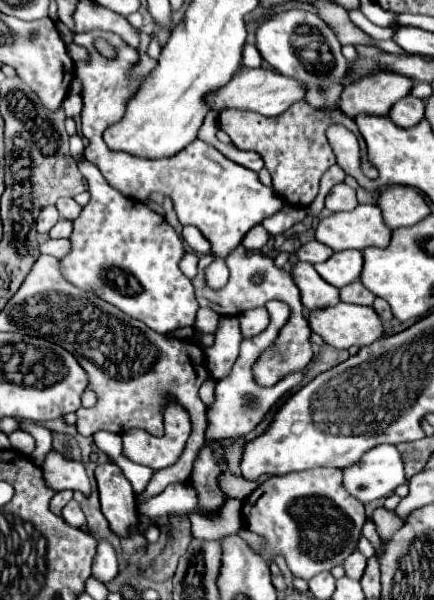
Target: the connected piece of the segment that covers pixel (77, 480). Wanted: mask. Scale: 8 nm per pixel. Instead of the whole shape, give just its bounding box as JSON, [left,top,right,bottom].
[43,449,89,495]

